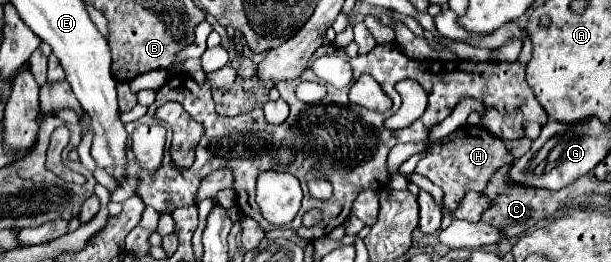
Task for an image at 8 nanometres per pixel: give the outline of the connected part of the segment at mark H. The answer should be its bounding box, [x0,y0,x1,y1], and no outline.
[414,125,514,211]

